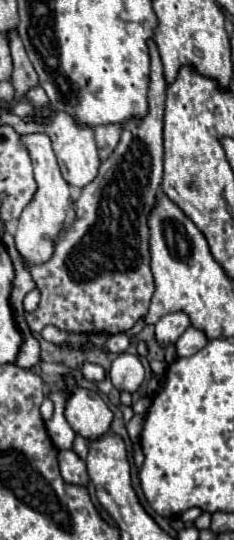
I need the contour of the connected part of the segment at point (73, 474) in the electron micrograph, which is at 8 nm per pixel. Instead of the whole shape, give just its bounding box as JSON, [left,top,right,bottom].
[59,451,89,487]

